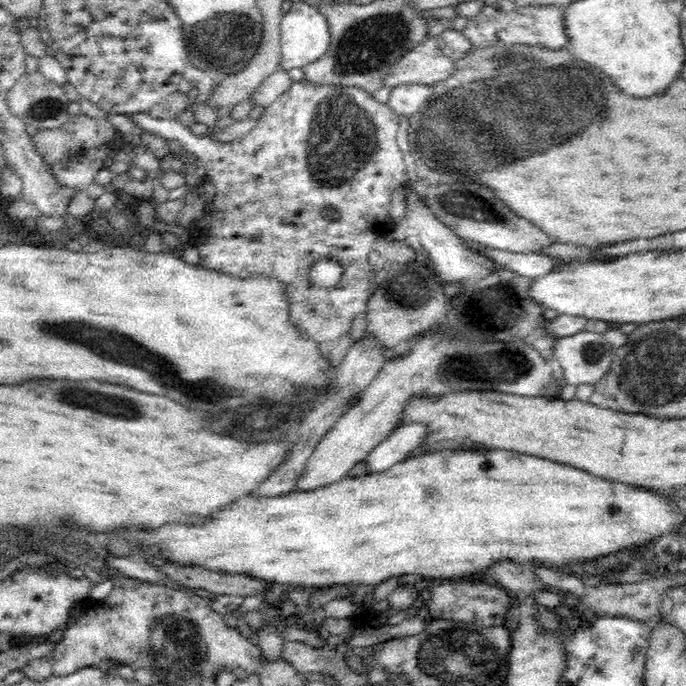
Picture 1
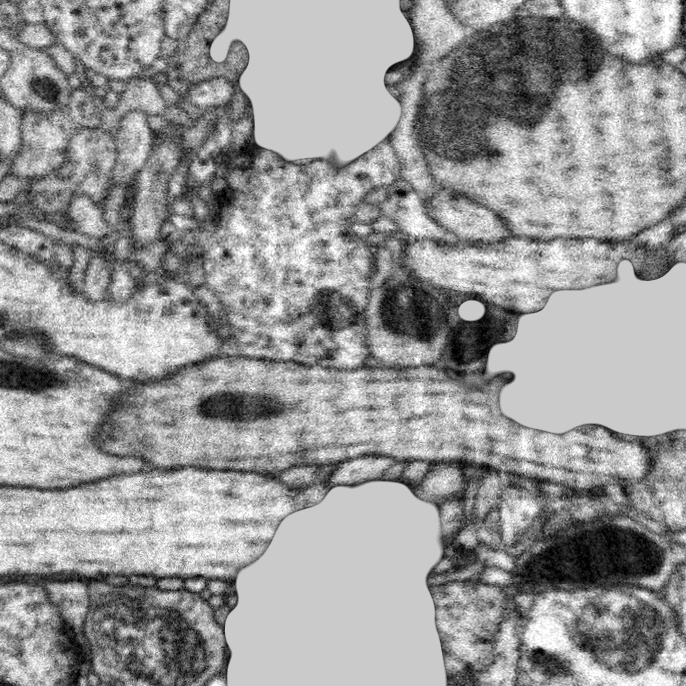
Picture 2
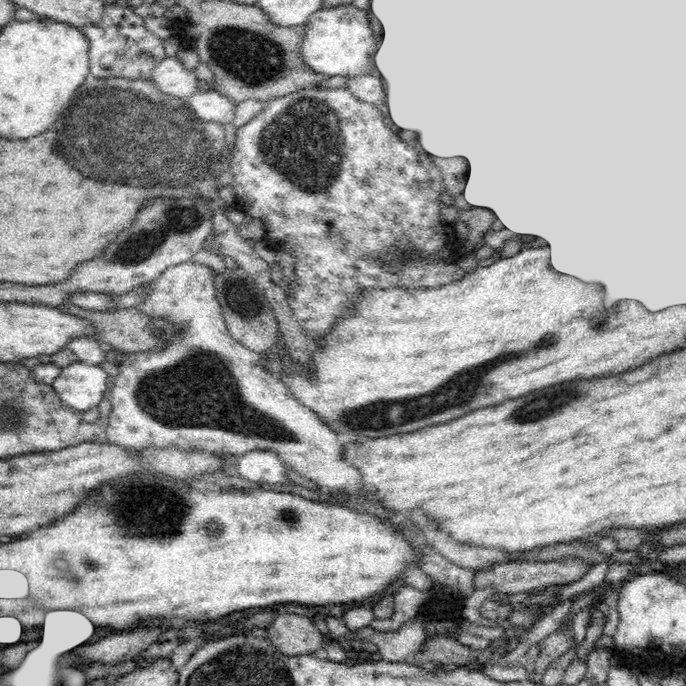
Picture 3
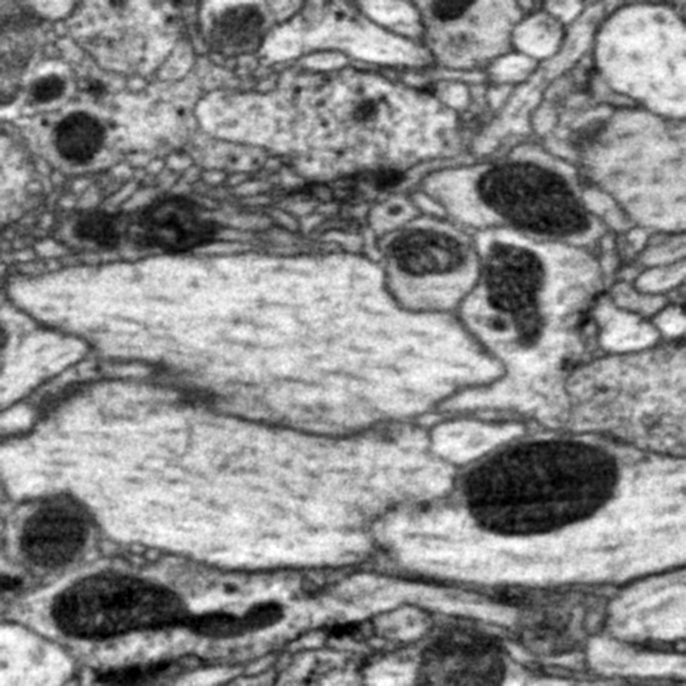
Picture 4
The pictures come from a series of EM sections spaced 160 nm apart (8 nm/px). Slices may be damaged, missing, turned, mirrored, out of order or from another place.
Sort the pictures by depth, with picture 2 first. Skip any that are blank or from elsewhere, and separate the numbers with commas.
2, 1, 3, 4

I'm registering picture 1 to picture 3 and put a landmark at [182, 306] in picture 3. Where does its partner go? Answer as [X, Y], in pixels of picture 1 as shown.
[478, 279]

